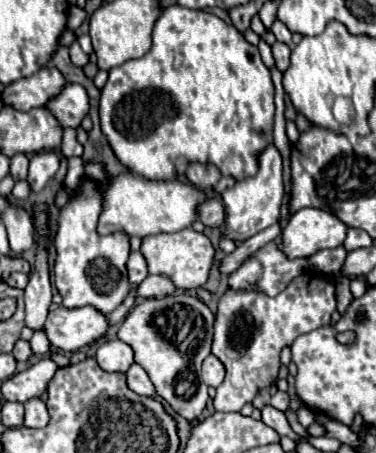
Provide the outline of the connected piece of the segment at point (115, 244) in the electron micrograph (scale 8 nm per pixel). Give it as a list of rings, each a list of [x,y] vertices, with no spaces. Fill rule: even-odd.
[[[86,177],[78,193],[62,207],[58,215],[58,231],[54,235],[56,261],[54,283],[62,295],[62,305],[68,309],[94,305],[104,315],[110,315],[128,295],[132,285],[128,283],[126,261],[130,255],[130,237],[126,233],[96,233],[96,221],[104,209],[102,187]]]

